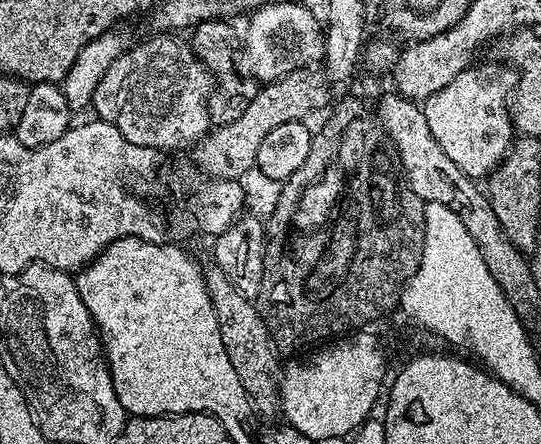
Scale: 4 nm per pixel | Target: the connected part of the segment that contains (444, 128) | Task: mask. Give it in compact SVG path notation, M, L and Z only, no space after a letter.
M473 69L465 70L463 74L458 74L451 82L448 83L444 88L440 88L440 92L435 94L429 94L421 103L422 111L424 112L424 120L428 126L429 131L432 132L432 136L436 136L436 144L440 144L440 148L444 148L445 154L452 159L452 164L464 166L470 171L470 174L480 174L486 167L494 165L494 161L497 161L498 156L502 153L503 146L506 146L507 139L509 138L509 126L506 122L506 117L510 114L508 109L507 99L502 99L502 86L498 83L498 78L494 74L474 74Z

